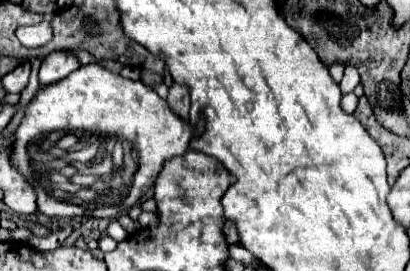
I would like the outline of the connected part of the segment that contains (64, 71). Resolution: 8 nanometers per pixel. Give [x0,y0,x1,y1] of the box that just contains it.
[38,52,80,86]

